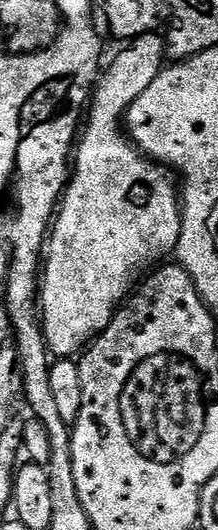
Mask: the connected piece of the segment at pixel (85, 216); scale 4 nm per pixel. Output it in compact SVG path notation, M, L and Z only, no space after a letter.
M157 32L145 33L131 40L125 47L127 49L118 53L120 64L134 65L137 61L142 62L127 73L103 72L95 84L88 102L84 130L76 145L72 176L48 234L44 276L40 281L40 316L49 352L58 359L73 358L79 351L85 350L94 338L100 336L110 326L114 314L131 296L135 286L143 280L144 274L165 262L169 258L166 256L169 253L171 256L177 250L180 239L180 189L171 170L150 160L137 145L128 140L124 132L124 118L132 100L132 92L126 85L148 86L158 78L160 65L157 65L157 61L163 60L164 41Z

